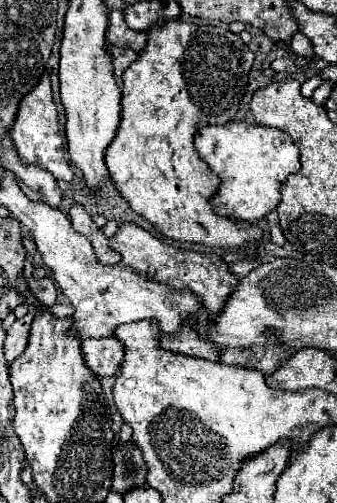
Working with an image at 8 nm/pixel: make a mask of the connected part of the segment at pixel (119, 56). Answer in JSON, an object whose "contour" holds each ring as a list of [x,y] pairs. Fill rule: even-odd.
{"contour":[[[109,45],[109,53],[113,55],[113,67],[115,67],[114,76],[119,79],[123,75],[125,69],[137,59],[137,53],[125,47]]]}

